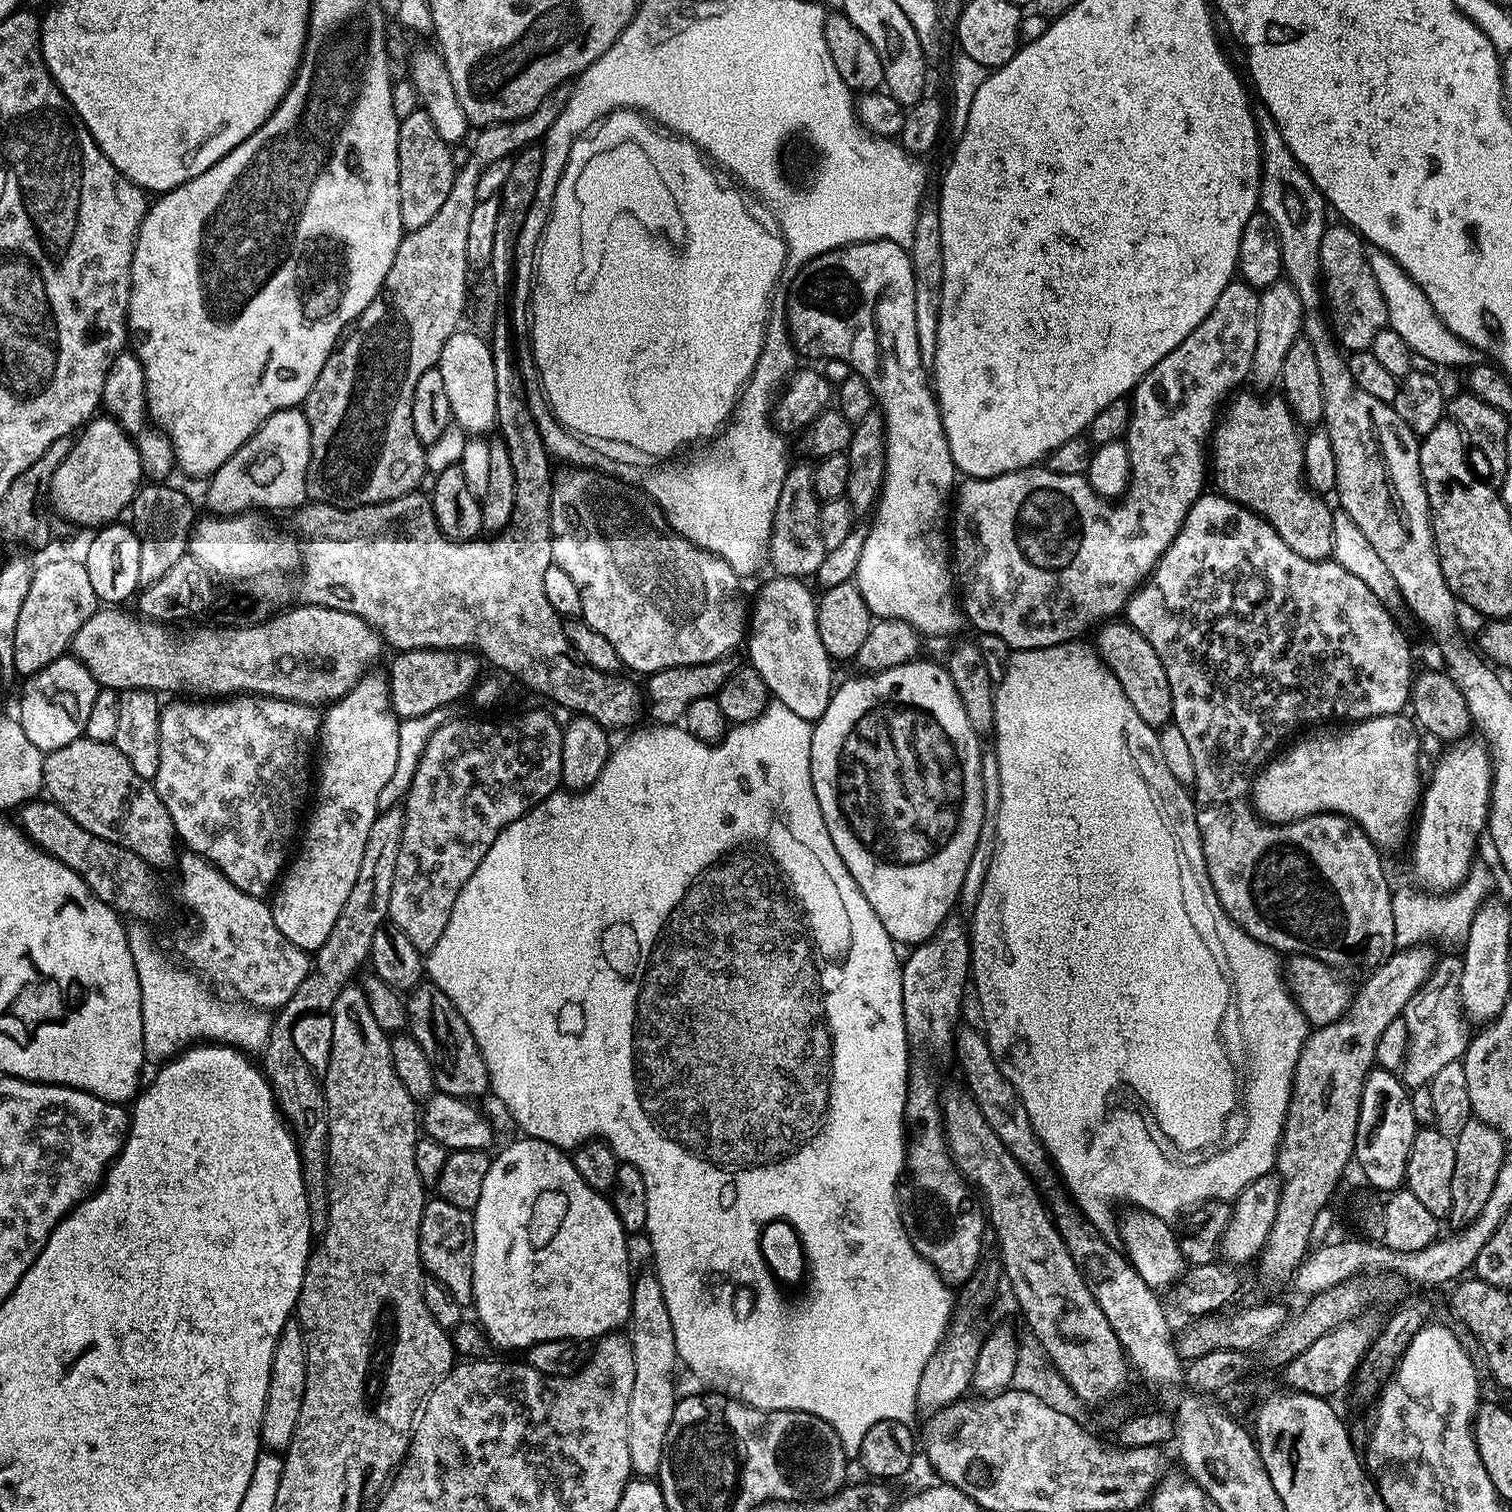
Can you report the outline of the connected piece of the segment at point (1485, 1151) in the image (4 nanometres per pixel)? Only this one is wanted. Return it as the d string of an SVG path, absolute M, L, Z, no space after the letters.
M1471 1118L1466 1122L1462 1132L1454 1140L1454 1178L1450 1182L1450 1210L1447 1223L1453 1224L1456 1230L1466 1228L1482 1214L1482 1206L1490 1202L1490 1194L1500 1177L1502 1166L1506 1162L1504 1156L1505 1137L1486 1126L1481 1120Z

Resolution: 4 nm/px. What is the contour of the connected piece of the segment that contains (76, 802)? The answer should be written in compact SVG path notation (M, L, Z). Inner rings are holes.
M81 738L47 753L44 758L44 792L90 834L129 848L150 866L164 868L178 856L176 827L158 798L153 781L142 778L115 743Z

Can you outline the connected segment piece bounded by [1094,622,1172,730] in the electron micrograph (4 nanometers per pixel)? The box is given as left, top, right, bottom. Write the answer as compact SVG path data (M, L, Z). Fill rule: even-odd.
M1104 622L1099 625L1100 633L1096 636L1094 651L1103 664L1118 678L1122 690L1126 690L1126 698L1138 710L1142 722L1154 729L1161 729L1172 719L1172 699L1170 698L1170 682L1166 678L1166 670L1154 654L1154 646L1142 638L1137 628L1127 622Z

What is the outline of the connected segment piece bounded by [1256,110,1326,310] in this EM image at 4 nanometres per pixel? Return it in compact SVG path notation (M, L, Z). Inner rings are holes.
M1260 110L1256 112L1256 127L1260 129L1260 146L1262 149L1262 171L1260 173L1260 202L1258 205L1259 211L1263 212L1265 216L1272 219L1272 224L1276 227L1276 235L1280 238L1280 257L1284 263L1282 272L1285 277L1290 281L1292 288L1295 289L1298 294L1298 298L1303 302L1305 309L1312 310L1312 308L1321 307L1322 304L1322 281L1320 279L1320 247L1322 246L1322 234L1326 227L1326 221L1324 221L1324 212L1326 213L1326 201L1324 195L1318 191L1314 186L1314 182L1307 174L1304 173L1304 169L1300 167L1300 162L1294 158L1294 154L1290 154L1288 144L1282 138L1280 128L1274 122L1274 118L1266 110Z

